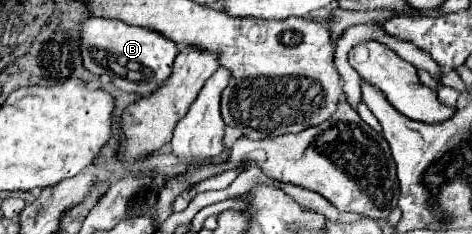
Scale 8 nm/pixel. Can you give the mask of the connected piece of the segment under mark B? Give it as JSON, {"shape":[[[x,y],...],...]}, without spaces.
{"shape":[[[90,18],[82,24],[80,48],[84,66],[92,74],[106,74],[110,80],[124,92],[136,92],[140,96],[150,96],[156,92],[172,74],[172,62],[178,54],[176,44],[150,28],[130,26],[122,20],[108,18]]]}

